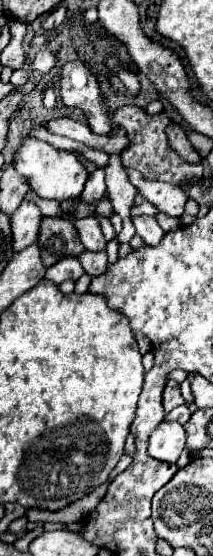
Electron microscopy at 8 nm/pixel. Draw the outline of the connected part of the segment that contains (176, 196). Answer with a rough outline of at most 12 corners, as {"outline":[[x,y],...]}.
{"outline":[[125,169],[137,193],[169,217],[183,215],[187,195],[179,185],[143,179]]}

